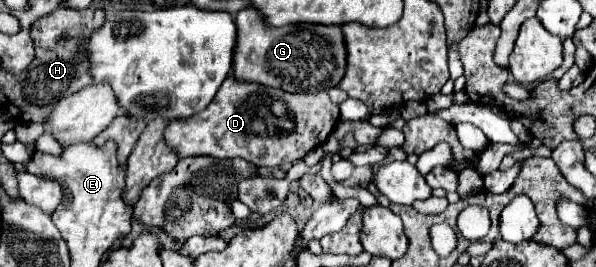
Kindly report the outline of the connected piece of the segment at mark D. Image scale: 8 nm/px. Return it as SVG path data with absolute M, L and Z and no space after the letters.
M228 76L220 90L216 92L212 104L200 116L192 116L192 120L174 120L164 130L164 140L168 148L176 152L178 158L188 156L212 156L212 158L244 158L256 166L280 166L286 162L302 160L310 150L324 144L330 136L330 132L336 128L336 122L340 120L340 110L336 104L330 102L328 92L318 94L288 94L284 90L268 88L262 84L250 84L250 82L236 82L234 76Z

